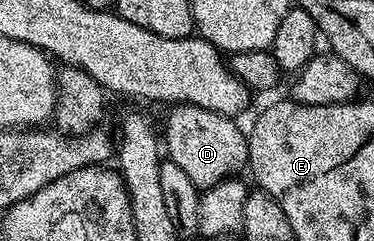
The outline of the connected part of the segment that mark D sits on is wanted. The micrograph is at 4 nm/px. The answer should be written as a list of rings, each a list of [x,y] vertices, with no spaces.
[[[175,105],[167,115],[167,128],[162,128],[161,139],[165,144],[165,155],[170,162],[181,165],[184,173],[189,173],[189,181],[200,189],[217,185],[223,179],[230,179],[240,174],[239,170],[248,166],[247,135],[238,127],[236,120],[229,115],[213,113],[209,109],[201,109],[197,105]]]

